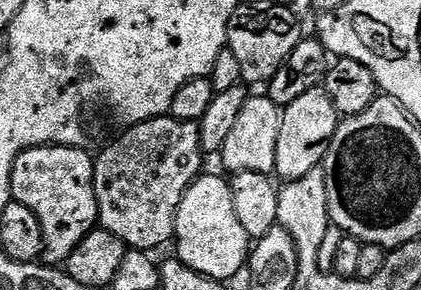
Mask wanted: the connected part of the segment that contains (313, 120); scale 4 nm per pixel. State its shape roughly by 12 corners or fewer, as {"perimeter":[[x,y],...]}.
{"perimeter":[[321,88],[282,107],[280,179],[320,169],[341,115]]}

